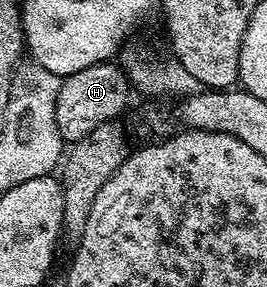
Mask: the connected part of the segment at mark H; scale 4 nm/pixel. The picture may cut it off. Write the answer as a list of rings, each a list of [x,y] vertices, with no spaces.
[[[114,62],[93,64],[63,79],[60,94],[56,94],[56,126],[60,130],[60,138],[67,145],[73,146],[88,138],[96,126],[117,121],[118,115],[125,110],[132,85],[125,71],[116,65]]]

